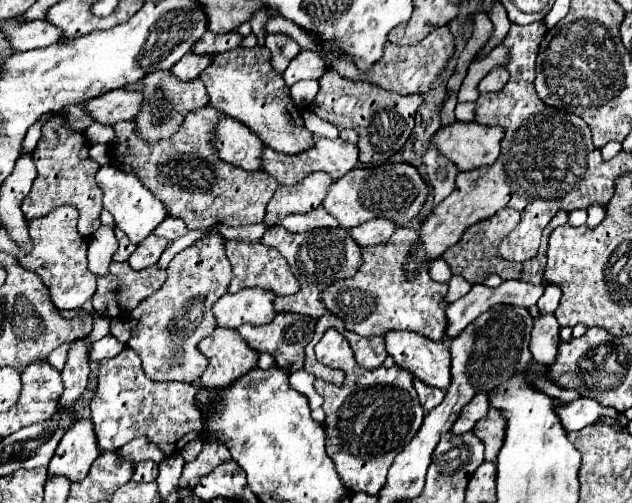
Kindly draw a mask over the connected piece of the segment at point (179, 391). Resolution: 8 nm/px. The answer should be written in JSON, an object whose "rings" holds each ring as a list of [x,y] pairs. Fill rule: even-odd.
{"rings":[[[124,347],[116,357],[100,363],[98,389],[90,403],[92,423],[102,451],[114,451],[132,439],[146,437],[158,445],[168,457],[180,453],[190,441],[202,435],[202,415],[194,405],[196,389],[190,383],[158,383],[144,375],[140,357]]]}

